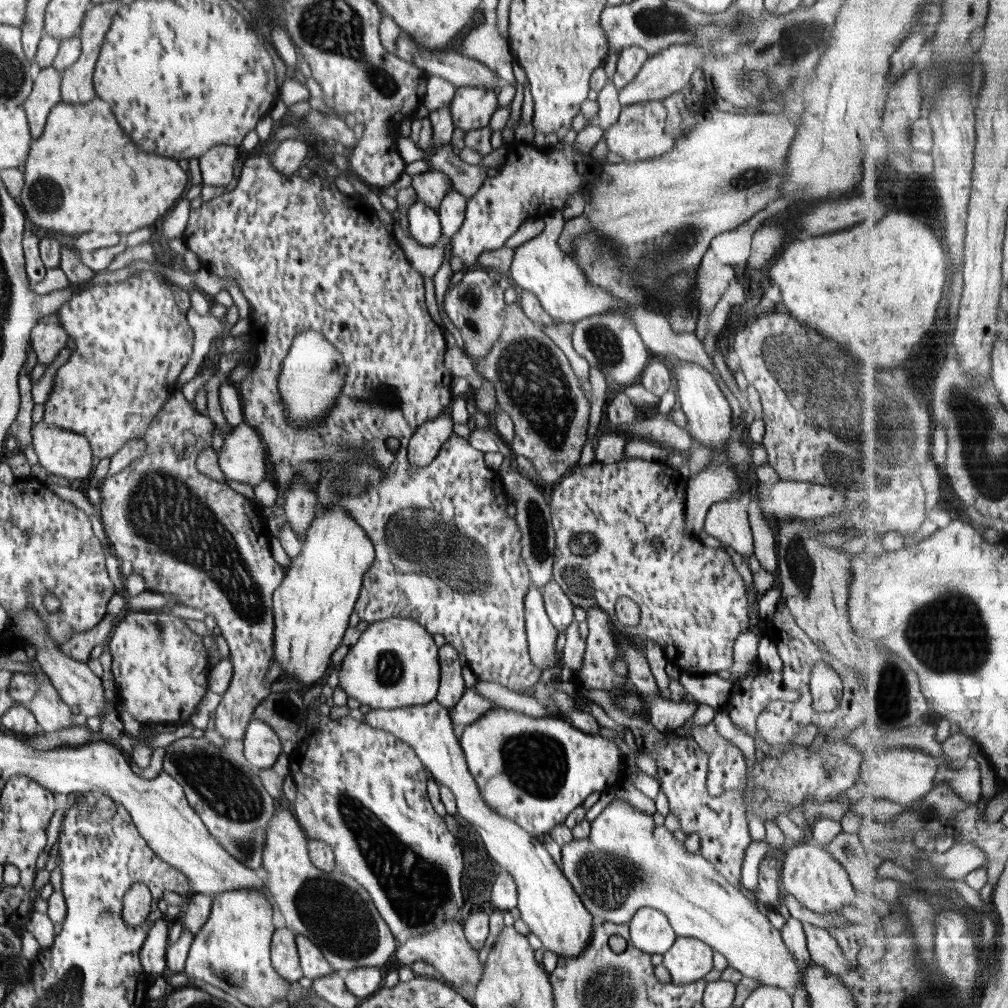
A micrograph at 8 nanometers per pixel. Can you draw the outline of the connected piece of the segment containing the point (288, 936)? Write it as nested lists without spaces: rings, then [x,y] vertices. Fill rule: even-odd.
[[[290,929],[274,931],[270,941],[270,958],[278,975],[290,984],[302,979],[302,967],[295,942],[296,934]]]

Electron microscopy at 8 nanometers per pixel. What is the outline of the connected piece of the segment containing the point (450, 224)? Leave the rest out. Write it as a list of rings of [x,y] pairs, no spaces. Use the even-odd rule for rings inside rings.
[[[451,188],[451,190],[446,193],[445,199],[442,200],[437,210],[442,235],[452,238],[452,235],[458,232],[458,229],[462,227],[467,203],[468,201],[462,194],[454,188]]]

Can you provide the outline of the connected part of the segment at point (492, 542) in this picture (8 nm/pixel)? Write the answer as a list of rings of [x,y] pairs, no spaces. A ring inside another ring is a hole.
[[[264,154],[264,156],[258,156],[258,158],[245,158],[242,171],[238,177],[238,183],[232,191],[225,191],[220,196],[214,196],[213,199],[204,201],[198,209],[192,209],[188,226],[183,233],[182,239],[185,241],[188,249],[195,252],[204,268],[216,274],[220,278],[230,276],[237,280],[238,284],[246,300],[251,306],[250,321],[251,330],[248,332],[251,338],[254,340],[255,352],[252,361],[251,372],[248,376],[238,384],[238,390],[241,395],[241,401],[243,406],[243,422],[248,426],[251,426],[260,436],[262,444],[266,454],[268,454],[269,462],[274,468],[274,477],[269,479],[273,482],[278,490],[286,490],[293,482],[304,478],[306,482],[311,486],[313,493],[318,496],[318,507],[324,508],[324,506],[342,506],[348,510],[348,514],[355,518],[355,521],[367,532],[367,535],[373,540],[375,548],[375,559],[370,569],[364,573],[364,579],[362,579],[362,588],[357,598],[353,611],[358,614],[360,620],[372,624],[373,622],[384,620],[394,616],[394,610],[396,610],[396,580],[398,580],[398,574],[396,572],[404,572],[404,574],[414,574],[414,572],[426,572],[426,576],[432,578],[432,632],[433,634],[442,634],[445,638],[445,642],[452,644],[456,647],[456,650],[462,656],[466,656],[466,672],[474,673],[477,676],[478,681],[486,681],[490,683],[498,683],[502,686],[513,690],[520,694],[527,694],[527,690],[530,690],[540,678],[542,669],[535,667],[532,662],[528,643],[527,634],[525,629],[525,606],[524,597],[529,591],[530,572],[524,564],[524,560],[520,558],[522,552],[522,531],[518,530],[518,523],[516,517],[510,517],[506,514],[508,508],[508,500],[506,500],[505,488],[503,486],[502,476],[500,476],[493,469],[488,468],[485,462],[484,453],[474,449],[468,440],[463,437],[453,435],[448,438],[448,441],[442,445],[438,450],[438,455],[434,457],[434,461],[426,467],[418,467],[410,465],[407,460],[407,448],[409,441],[414,431],[424,422],[434,420],[438,418],[438,415],[442,413],[442,410],[453,402],[454,395],[450,389],[452,384],[453,374],[449,368],[446,368],[444,355],[446,352],[446,340],[444,339],[444,329],[441,329],[439,325],[434,322],[428,308],[426,307],[426,298],[424,297],[424,279],[422,275],[412,268],[410,262],[404,255],[402,246],[398,243],[398,239],[395,239],[394,234],[383,228],[383,224],[376,218],[376,212],[372,210],[370,206],[364,202],[362,198],[356,198],[353,195],[345,195],[339,191],[335,184],[329,183],[328,179],[321,178],[318,174],[313,173],[311,177],[303,178],[298,173],[291,175],[283,175],[280,171],[275,169],[275,166],[271,163],[271,156]],[[304,331],[316,331],[326,336],[326,338],[338,349],[344,356],[347,364],[347,375],[345,378],[345,385],[343,386],[341,395],[337,398],[335,405],[331,408],[329,414],[321,420],[321,422],[313,422],[313,424],[305,424],[305,426],[292,426],[287,420],[287,414],[285,413],[285,406],[282,402],[281,396],[278,392],[277,378],[281,371],[281,364],[289,348],[291,347],[294,337]],[[388,437],[394,437],[399,440],[400,447],[396,452],[391,452],[386,444]],[[354,468],[370,468],[372,472],[352,472]],[[395,476],[401,476],[406,480],[406,483],[402,484],[390,484],[390,496],[392,500],[402,500],[402,502],[392,502],[388,504],[390,500],[379,500],[378,490],[386,484],[382,484],[382,480],[386,478],[394,478]],[[472,538],[478,540],[484,550],[486,550],[486,556],[488,556],[488,562],[490,562],[490,568],[492,568],[492,578],[490,578],[490,584],[486,590],[482,592],[456,592],[454,588],[442,584],[440,580],[436,582],[436,578],[448,578],[448,568],[415,568],[416,566],[424,566],[422,560],[418,560],[418,554],[424,552],[424,556],[428,558],[426,562],[432,562],[434,566],[450,566],[450,568],[456,568],[458,566],[458,550],[472,550]],[[384,582],[390,582],[388,590],[384,590]]]

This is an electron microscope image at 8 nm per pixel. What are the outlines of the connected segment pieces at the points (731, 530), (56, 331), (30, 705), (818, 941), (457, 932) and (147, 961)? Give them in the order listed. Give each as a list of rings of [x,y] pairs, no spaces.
[[[750,494],[734,501],[719,501],[712,504],[706,515],[703,530],[720,540],[723,545],[734,548],[745,560],[753,554],[753,534],[748,523]]]
[[[57,312],[38,319],[30,335],[31,348],[40,364],[50,364],[68,342],[69,336],[60,324]]]
[[[38,671],[32,674],[38,679],[39,689],[33,700],[22,703],[22,706],[34,714],[42,732],[58,732],[63,728],[74,728],[84,724],[86,718],[60,699],[59,692],[46,674]]]
[[[802,923],[806,934],[806,948],[809,952],[809,960],[812,963],[822,965],[832,975],[848,975],[851,966],[847,958],[844,958],[838,942],[828,934],[828,930],[816,927],[809,923]]]
[[[446,922],[444,925],[424,933],[418,937],[412,937],[408,941],[398,944],[394,958],[403,965],[411,965],[413,962],[425,962],[431,964],[440,974],[441,980],[447,984],[451,984],[457,989],[461,989],[464,985],[472,985],[476,990],[482,973],[485,971],[485,964],[480,962],[478,952],[468,944],[462,932],[462,925],[458,922]]]
[[[158,919],[152,927],[148,929],[148,937],[140,949],[139,959],[141,967],[146,976],[158,977],[167,968],[166,950],[168,940],[168,930],[172,920]]]

